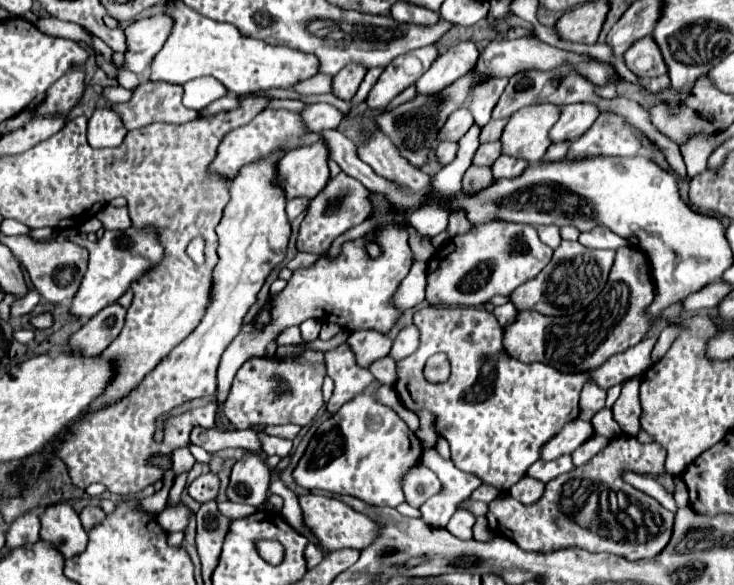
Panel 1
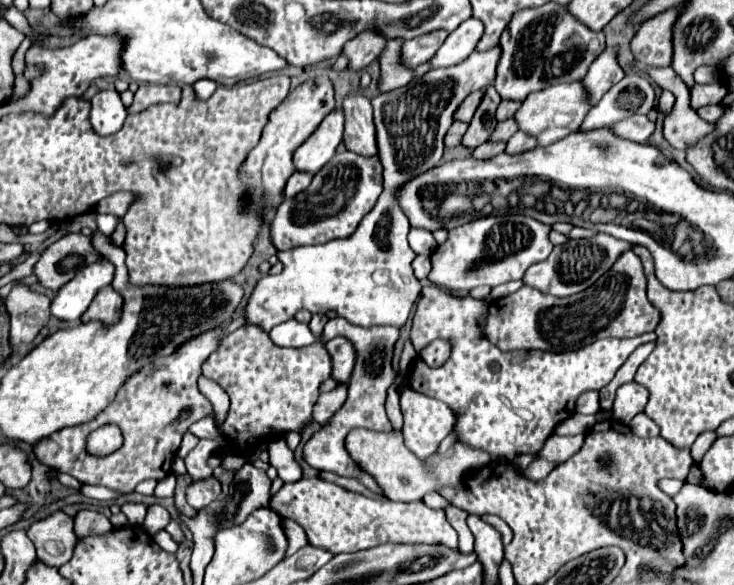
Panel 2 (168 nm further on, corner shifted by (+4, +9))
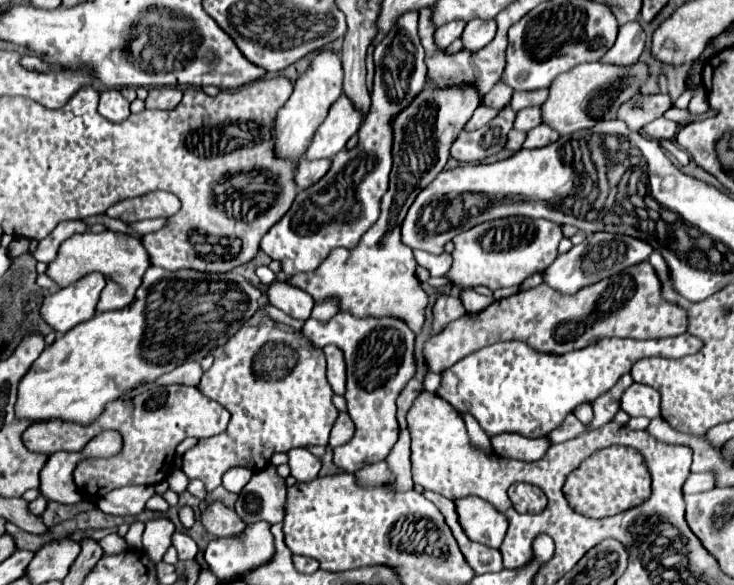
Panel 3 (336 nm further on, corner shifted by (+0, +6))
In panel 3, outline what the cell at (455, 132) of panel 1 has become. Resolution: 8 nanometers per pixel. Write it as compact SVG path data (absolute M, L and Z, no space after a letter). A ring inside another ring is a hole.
M498 81L484 97L482 97L482 105L488 105L492 109L500 109L504 105L510 103L510 97L512 97L512 89L508 85L504 85L502 81Z

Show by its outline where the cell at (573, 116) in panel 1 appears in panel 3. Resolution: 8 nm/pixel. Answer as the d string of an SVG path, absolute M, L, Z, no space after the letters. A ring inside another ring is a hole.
M636 21L626 23L620 27L620 33L618 33L614 47L600 61L608 61L608 65L628 67L628 65L638 61L638 57L644 49L644 41L646 41L646 35L644 35L642 27Z

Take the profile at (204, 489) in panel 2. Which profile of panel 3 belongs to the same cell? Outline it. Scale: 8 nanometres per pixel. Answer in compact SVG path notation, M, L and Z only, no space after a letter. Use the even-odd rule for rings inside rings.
M210 501L200 519L206 531L216 537L230 537L244 531L246 527L246 523L232 509L226 509L220 501Z

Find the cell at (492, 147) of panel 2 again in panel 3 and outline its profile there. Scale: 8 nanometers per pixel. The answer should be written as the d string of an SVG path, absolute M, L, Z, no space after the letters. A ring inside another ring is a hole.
M512 129L512 131L508 133L508 141L506 141L504 149L510 149L510 151L518 151L518 149L522 147L522 143L524 143L524 137L526 137L526 133Z

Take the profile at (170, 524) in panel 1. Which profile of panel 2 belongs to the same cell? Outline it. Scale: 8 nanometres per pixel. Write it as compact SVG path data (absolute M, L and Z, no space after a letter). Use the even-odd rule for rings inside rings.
M150 506L142 528L144 528L144 532L148 536L154 536L156 532L164 530L168 526L168 522L170 522L170 514L168 514L166 508L162 508L162 506Z

